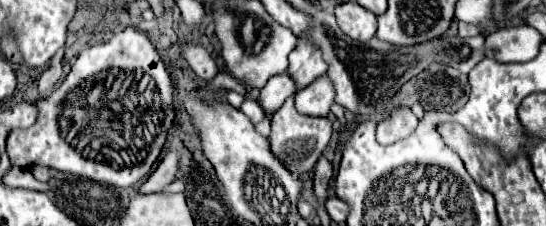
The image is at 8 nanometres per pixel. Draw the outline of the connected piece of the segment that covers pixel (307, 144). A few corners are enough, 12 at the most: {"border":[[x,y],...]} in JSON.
{"border":[[293,96],[273,114],[271,150],[309,172],[333,136],[329,118],[297,114]]}

